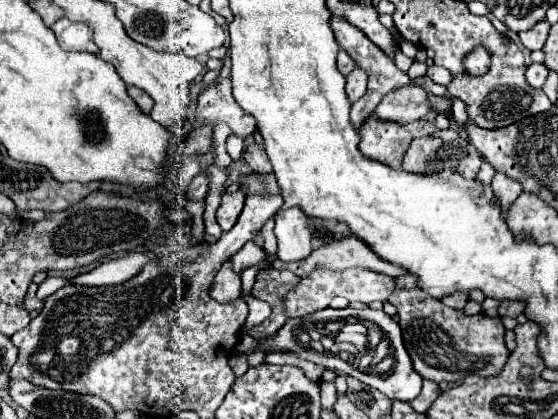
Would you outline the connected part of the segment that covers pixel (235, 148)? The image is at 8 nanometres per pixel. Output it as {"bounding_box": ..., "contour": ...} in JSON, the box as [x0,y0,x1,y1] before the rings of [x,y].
{"bounding_box":[228,135,242,159],"contour":[[[230,135],[228,137],[228,153],[232,159],[240,159],[242,157],[242,139],[238,139],[238,135]]]}

